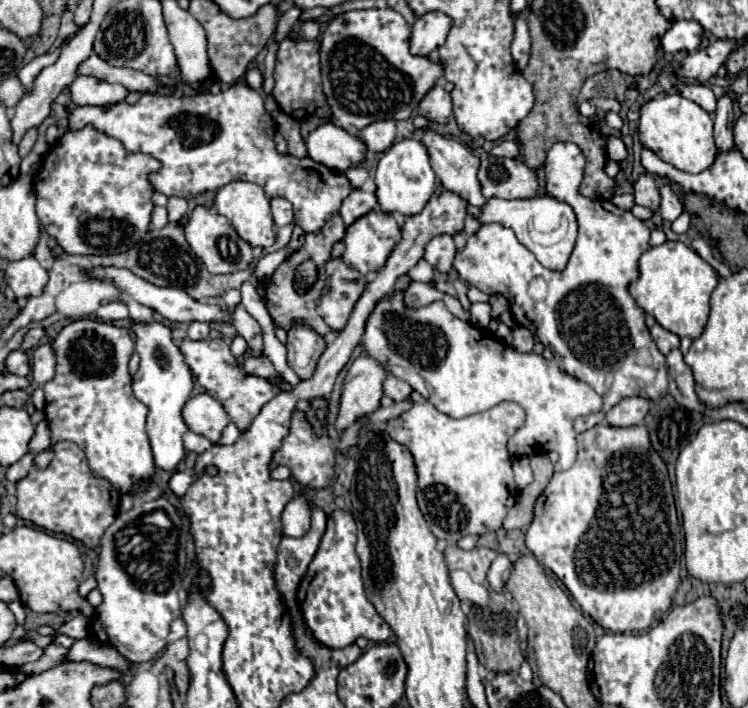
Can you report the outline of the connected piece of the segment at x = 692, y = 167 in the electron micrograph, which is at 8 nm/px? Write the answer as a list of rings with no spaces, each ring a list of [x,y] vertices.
[[[670,94],[646,102],[640,108],[638,136],[642,146],[650,148],[658,158],[684,172],[702,172],[710,168],[718,156],[718,148],[712,136],[712,116],[680,94]]]

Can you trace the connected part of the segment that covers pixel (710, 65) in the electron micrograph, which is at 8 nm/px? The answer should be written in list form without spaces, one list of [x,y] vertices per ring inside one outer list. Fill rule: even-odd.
[[[716,40],[704,50],[688,54],[676,72],[678,78],[694,78],[700,82],[708,82],[718,72],[718,68],[724,64],[728,50],[732,50],[732,42]]]

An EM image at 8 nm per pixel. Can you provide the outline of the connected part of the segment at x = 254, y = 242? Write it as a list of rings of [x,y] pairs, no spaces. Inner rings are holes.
[[[230,182],[220,188],[214,200],[218,212],[230,220],[236,228],[238,236],[246,240],[252,248],[270,248],[276,242],[276,224],[270,212],[270,198],[266,198],[264,190],[252,182]]]

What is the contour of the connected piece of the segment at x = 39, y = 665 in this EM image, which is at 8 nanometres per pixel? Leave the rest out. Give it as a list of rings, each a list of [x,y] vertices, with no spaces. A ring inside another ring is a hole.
[[[50,644],[46,650],[44,650],[44,656],[32,664],[24,664],[20,668],[16,668],[16,678],[18,682],[24,680],[24,676],[28,674],[42,674],[50,668],[56,668],[60,664],[66,662],[66,654],[68,654],[68,648],[60,646],[60,644]]]

